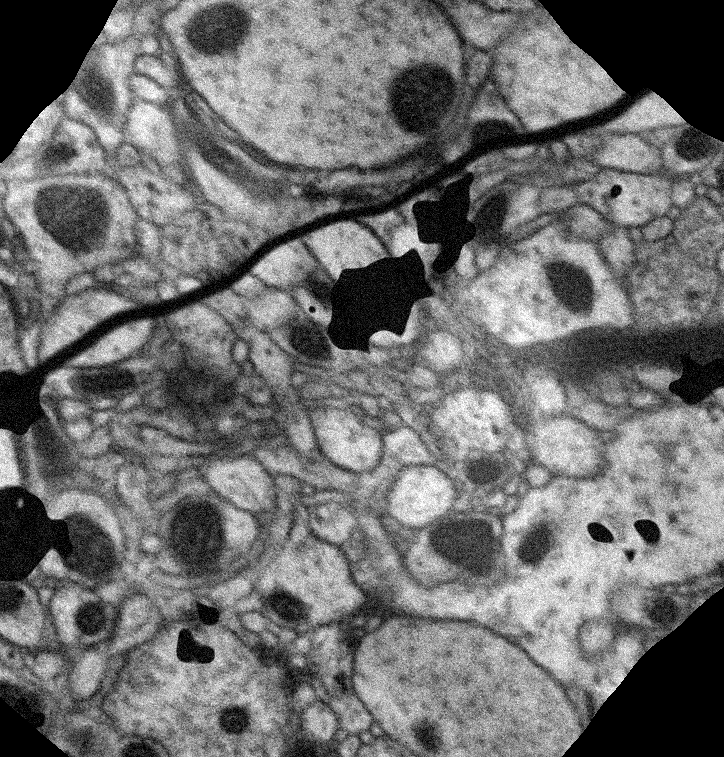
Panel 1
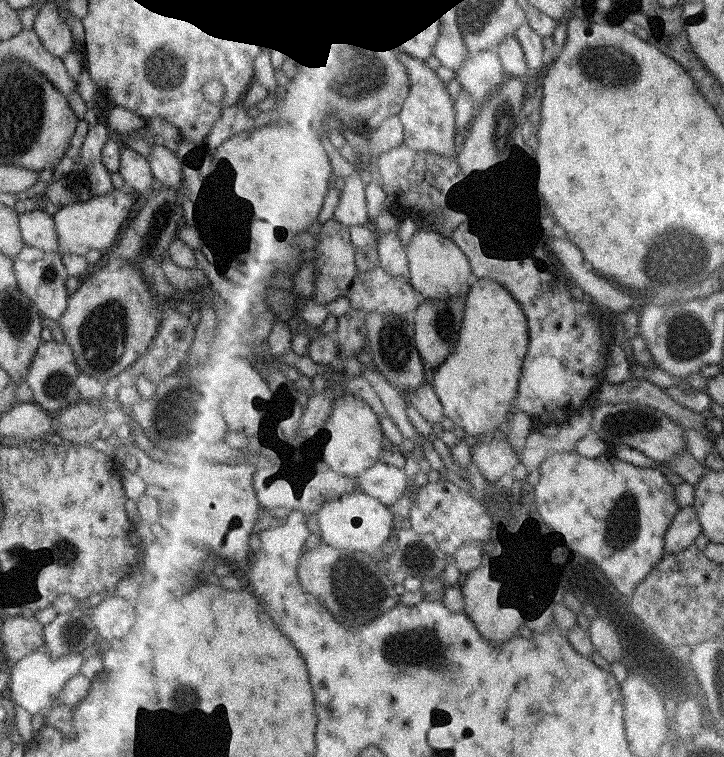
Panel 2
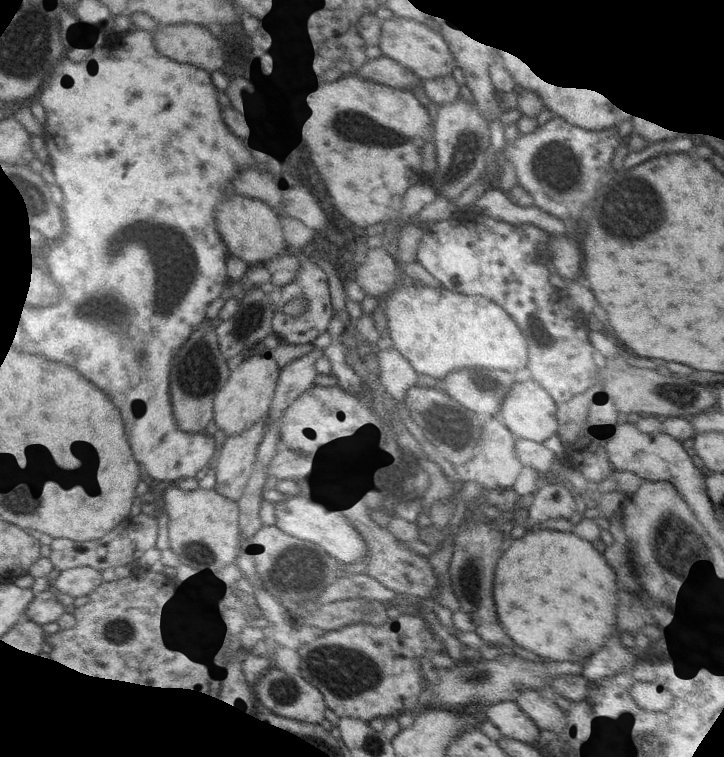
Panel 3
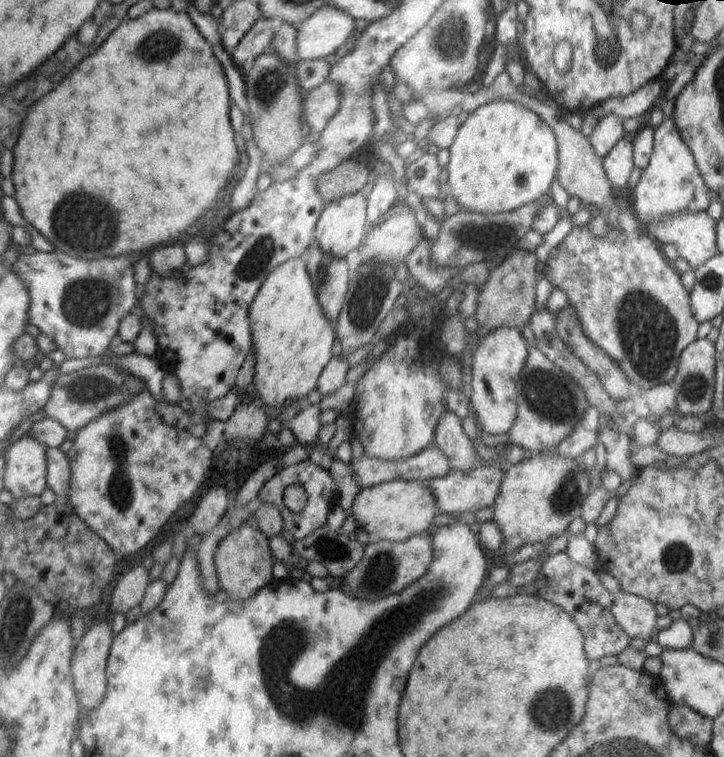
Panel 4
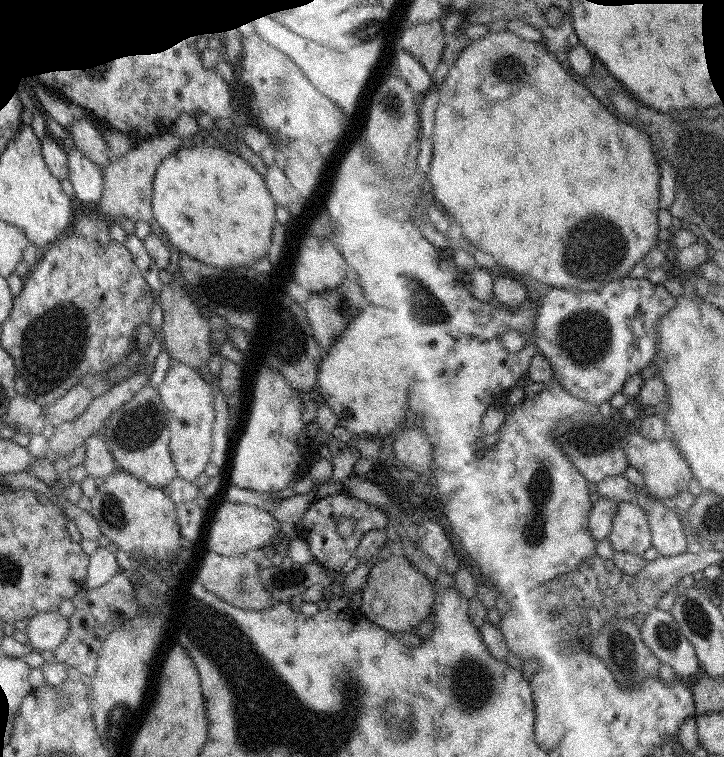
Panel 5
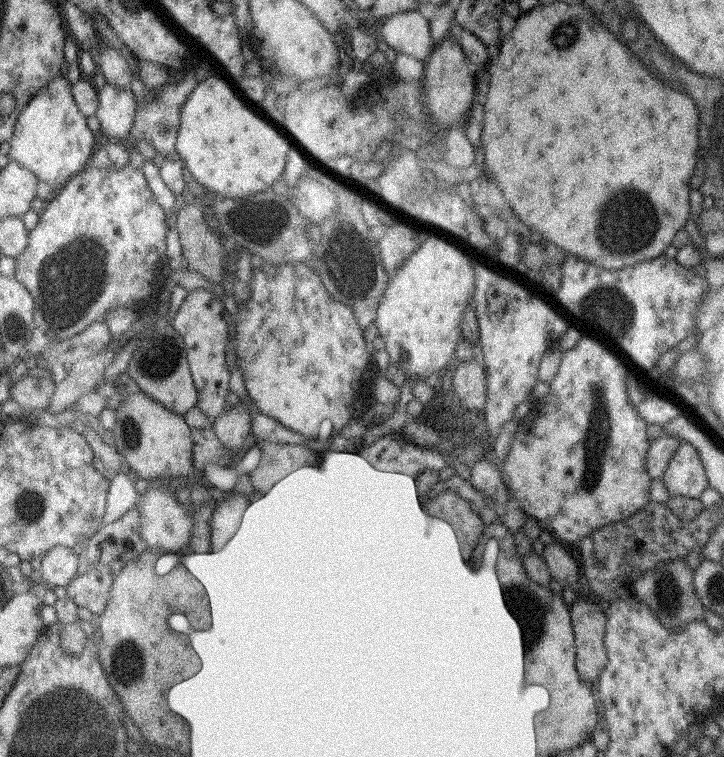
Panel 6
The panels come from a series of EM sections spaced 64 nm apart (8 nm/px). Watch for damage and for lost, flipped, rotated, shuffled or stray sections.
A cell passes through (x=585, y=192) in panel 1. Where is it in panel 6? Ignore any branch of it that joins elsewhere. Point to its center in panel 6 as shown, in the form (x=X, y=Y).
(x=685, y=476)

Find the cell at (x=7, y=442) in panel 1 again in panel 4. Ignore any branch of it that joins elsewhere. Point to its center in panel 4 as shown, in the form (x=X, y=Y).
(x=694, y=235)

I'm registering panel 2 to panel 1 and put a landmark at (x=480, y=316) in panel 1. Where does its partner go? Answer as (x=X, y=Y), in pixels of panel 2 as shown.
(x=541, y=476)

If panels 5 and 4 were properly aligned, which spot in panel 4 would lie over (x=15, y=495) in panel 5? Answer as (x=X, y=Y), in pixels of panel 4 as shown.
(x=661, y=481)

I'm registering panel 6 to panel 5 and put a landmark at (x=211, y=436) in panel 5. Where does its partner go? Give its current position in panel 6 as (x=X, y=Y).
(x=228, y=362)

